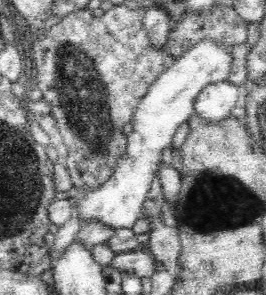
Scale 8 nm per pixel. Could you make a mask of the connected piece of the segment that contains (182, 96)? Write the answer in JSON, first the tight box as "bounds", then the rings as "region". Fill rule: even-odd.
{"bounds":[73,37,233,229],"region":[[[203,37],[175,58],[175,62],[157,76],[149,91],[140,101],[136,114],[130,124],[132,131],[128,134],[127,152],[117,164],[117,168],[109,180],[97,190],[88,191],[83,196],[77,196],[73,202],[77,208],[79,224],[102,224],[106,228],[131,229],[139,218],[145,203],[145,195],[151,188],[154,174],[163,165],[162,150],[172,145],[172,137],[193,116],[193,105],[197,96],[208,86],[228,81],[233,66],[233,56],[230,48],[209,37]]]}

